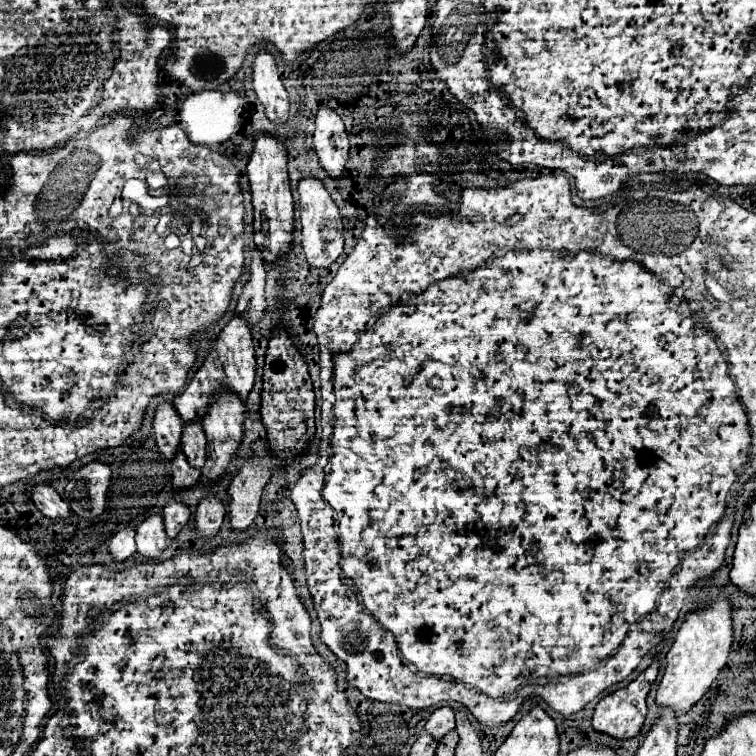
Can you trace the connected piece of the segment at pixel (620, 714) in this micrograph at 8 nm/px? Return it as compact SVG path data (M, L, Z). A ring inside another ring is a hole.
M654 662L648 670L640 672L638 678L634 682L630 682L626 688L620 688L616 692L612 692L610 696L604 696L598 704L596 704L596 710L594 710L594 716L592 716L592 728L596 732L604 732L616 740L628 740L628 738L634 738L642 726L644 726L644 718L646 718L646 696L648 696L648 690L652 686L652 682L656 680L656 674L658 674L658 662Z

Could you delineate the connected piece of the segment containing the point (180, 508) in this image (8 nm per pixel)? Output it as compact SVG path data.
M170 498L168 504L166 504L166 508L164 508L164 514L162 516L164 516L166 536L172 540L184 528L184 524L188 522L190 510L182 502L176 502L174 498Z

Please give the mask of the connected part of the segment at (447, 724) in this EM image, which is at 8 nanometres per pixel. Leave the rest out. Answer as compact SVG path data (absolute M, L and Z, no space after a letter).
M448 706L434 710L426 722L426 732L434 740L442 740L450 730L454 730L454 710Z

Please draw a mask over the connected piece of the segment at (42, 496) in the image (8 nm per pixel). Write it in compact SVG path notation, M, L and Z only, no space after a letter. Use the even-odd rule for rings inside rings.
M48 484L38 486L38 488L34 490L34 494L32 494L32 500L34 500L36 508L38 508L46 518L66 520L66 518L72 514L70 506L62 500L62 496L60 496L56 490L50 488Z

